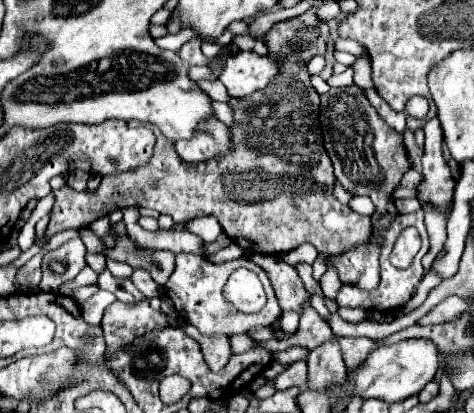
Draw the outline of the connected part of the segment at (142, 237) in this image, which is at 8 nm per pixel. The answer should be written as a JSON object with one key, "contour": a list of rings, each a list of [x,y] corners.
{"contour":[[[129,207],[122,210],[123,221],[126,226],[129,238],[145,250],[169,250],[173,254],[179,252],[193,252],[201,254],[203,240],[187,230],[164,230],[158,229],[155,232],[143,230],[138,224],[140,217],[139,211],[135,207]]]}

